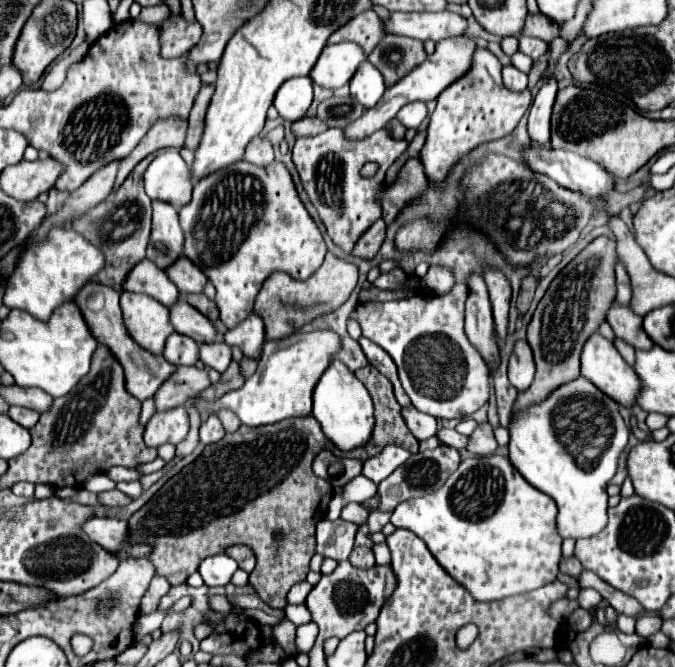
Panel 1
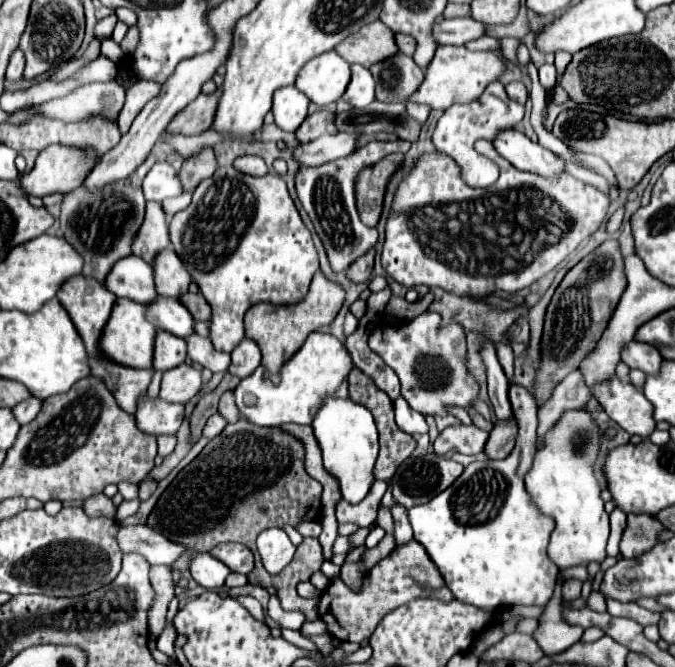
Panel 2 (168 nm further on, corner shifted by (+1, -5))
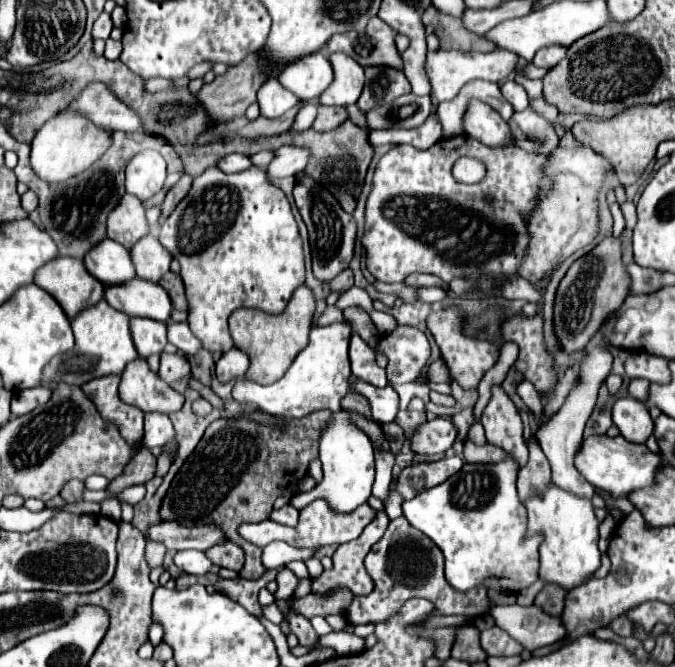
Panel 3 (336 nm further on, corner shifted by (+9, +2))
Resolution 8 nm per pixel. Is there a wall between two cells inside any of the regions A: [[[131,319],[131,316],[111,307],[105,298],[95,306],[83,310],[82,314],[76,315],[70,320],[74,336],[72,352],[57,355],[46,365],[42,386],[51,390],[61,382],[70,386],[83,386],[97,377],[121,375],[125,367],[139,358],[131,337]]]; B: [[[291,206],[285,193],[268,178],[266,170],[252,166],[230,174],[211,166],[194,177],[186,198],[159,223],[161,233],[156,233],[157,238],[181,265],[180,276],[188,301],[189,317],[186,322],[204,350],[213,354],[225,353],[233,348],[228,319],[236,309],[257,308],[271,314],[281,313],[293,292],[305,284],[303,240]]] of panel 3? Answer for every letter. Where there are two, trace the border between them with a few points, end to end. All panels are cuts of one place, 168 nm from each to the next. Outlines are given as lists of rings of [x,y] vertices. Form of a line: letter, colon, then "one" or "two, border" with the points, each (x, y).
A: one
B: one

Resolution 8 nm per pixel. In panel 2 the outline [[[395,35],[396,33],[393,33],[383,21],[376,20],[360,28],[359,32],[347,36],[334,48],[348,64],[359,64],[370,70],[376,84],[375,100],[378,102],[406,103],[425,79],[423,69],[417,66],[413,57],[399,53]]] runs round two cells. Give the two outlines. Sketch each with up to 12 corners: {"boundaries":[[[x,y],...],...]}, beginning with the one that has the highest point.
{"boundaries":[[[376,20],[334,49],[348,64],[371,68],[399,53],[395,35]],[[402,53],[368,70],[375,100],[406,103],[425,79]]]}

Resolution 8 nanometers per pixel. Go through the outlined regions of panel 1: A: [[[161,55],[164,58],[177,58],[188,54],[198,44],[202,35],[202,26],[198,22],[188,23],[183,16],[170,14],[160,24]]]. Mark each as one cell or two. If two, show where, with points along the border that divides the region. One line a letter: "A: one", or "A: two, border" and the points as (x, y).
A: one

